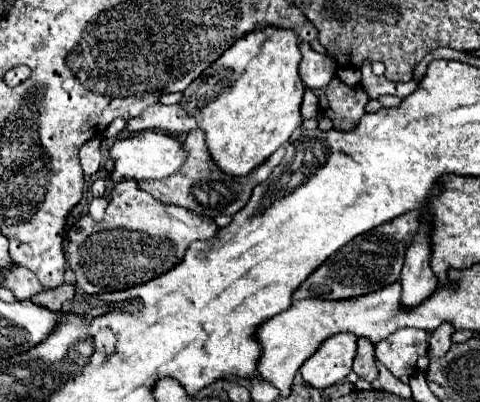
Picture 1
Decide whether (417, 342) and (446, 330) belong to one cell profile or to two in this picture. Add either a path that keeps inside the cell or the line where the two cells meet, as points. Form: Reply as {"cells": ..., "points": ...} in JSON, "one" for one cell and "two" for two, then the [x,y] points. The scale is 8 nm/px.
{"cells":"two","points":[[426,354],[429,349],[428,341],[430,340],[430,333]]}

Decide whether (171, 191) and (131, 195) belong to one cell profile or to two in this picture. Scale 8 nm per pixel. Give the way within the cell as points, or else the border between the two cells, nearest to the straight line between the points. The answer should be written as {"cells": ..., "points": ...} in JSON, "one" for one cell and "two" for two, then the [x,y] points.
{"cells":"two","points":[[138,181],[139,188],[148,192],[155,200],[159,200],[163,204],[187,208],[187,210],[192,210],[198,215],[203,216]]}

